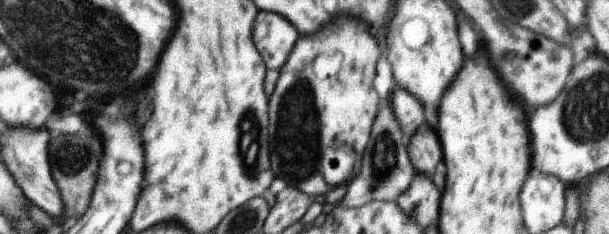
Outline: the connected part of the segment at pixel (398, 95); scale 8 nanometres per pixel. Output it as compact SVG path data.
M397 85L389 102L393 114L397 114L397 122L401 122L401 130L405 130L405 136L413 134L417 130L417 126L425 121L422 102L405 87Z

